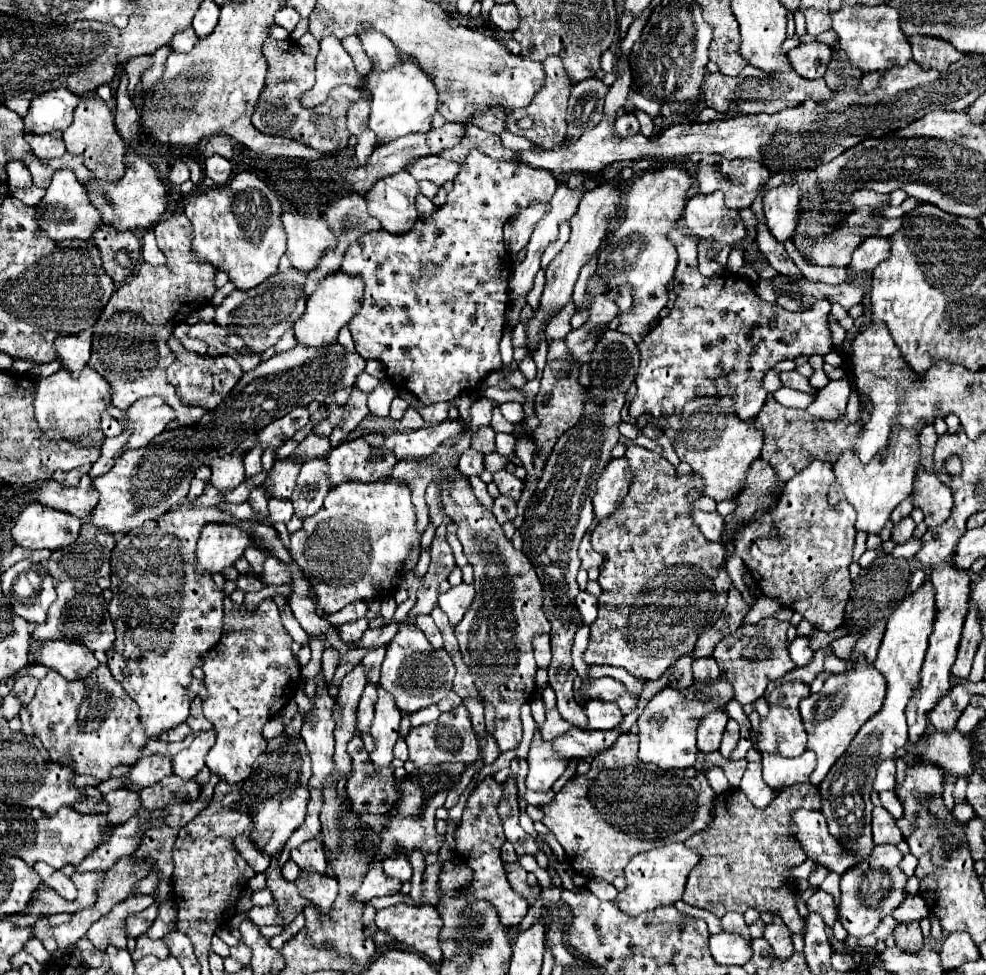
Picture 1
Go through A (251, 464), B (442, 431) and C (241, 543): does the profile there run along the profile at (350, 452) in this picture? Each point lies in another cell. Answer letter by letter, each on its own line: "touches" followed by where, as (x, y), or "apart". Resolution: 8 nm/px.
A: apart
B: touches (390, 450)
C: apart

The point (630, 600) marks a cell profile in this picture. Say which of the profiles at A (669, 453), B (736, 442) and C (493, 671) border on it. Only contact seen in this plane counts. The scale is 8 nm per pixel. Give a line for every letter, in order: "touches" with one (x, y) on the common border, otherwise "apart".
A: touches (668, 461)
B: touches (700, 483)
C: apart

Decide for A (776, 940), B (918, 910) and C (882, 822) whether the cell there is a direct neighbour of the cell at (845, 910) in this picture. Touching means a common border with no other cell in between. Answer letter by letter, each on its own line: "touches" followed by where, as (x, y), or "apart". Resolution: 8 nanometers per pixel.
A: apart
B: touches (900, 904)
C: touches (886, 843)

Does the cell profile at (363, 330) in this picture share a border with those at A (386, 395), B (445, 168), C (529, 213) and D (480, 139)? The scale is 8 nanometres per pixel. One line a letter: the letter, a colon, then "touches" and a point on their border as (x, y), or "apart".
A: touches (393, 385)
B: touches (459, 173)
C: touches (514, 215)
D: touches (486, 155)

